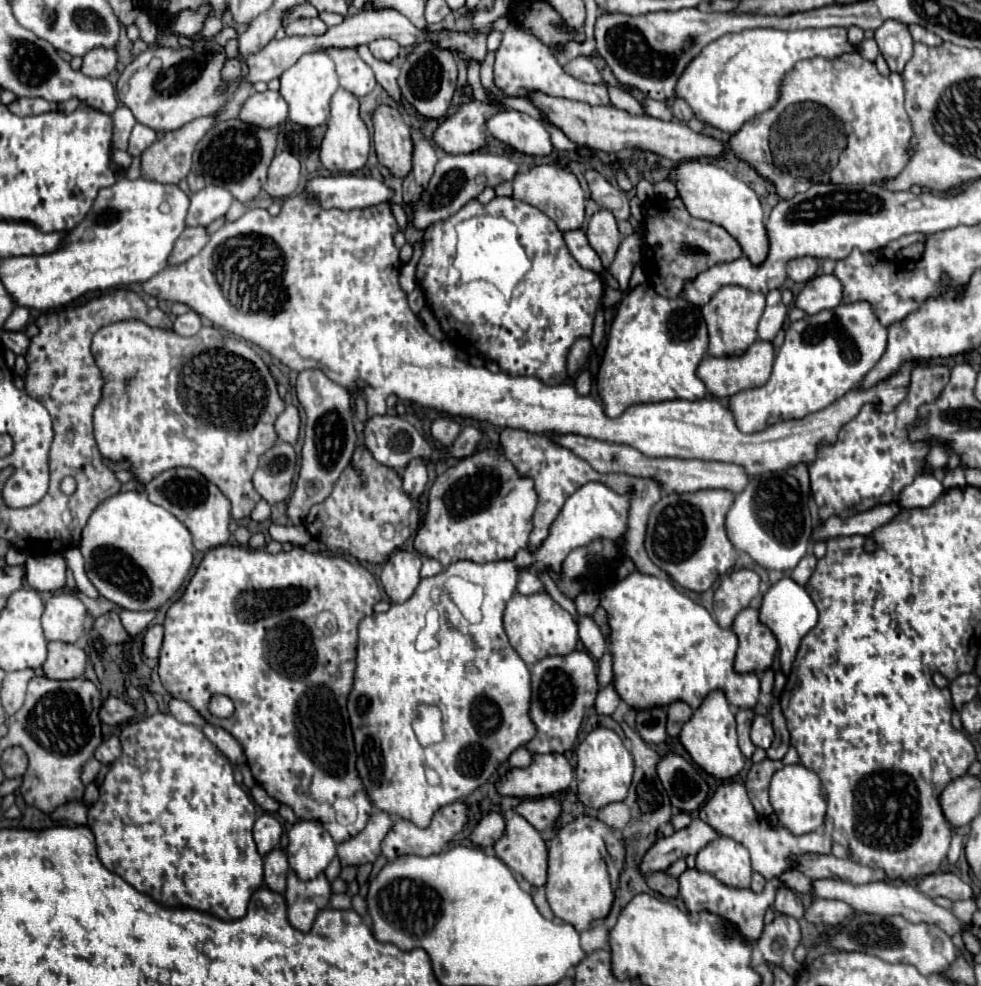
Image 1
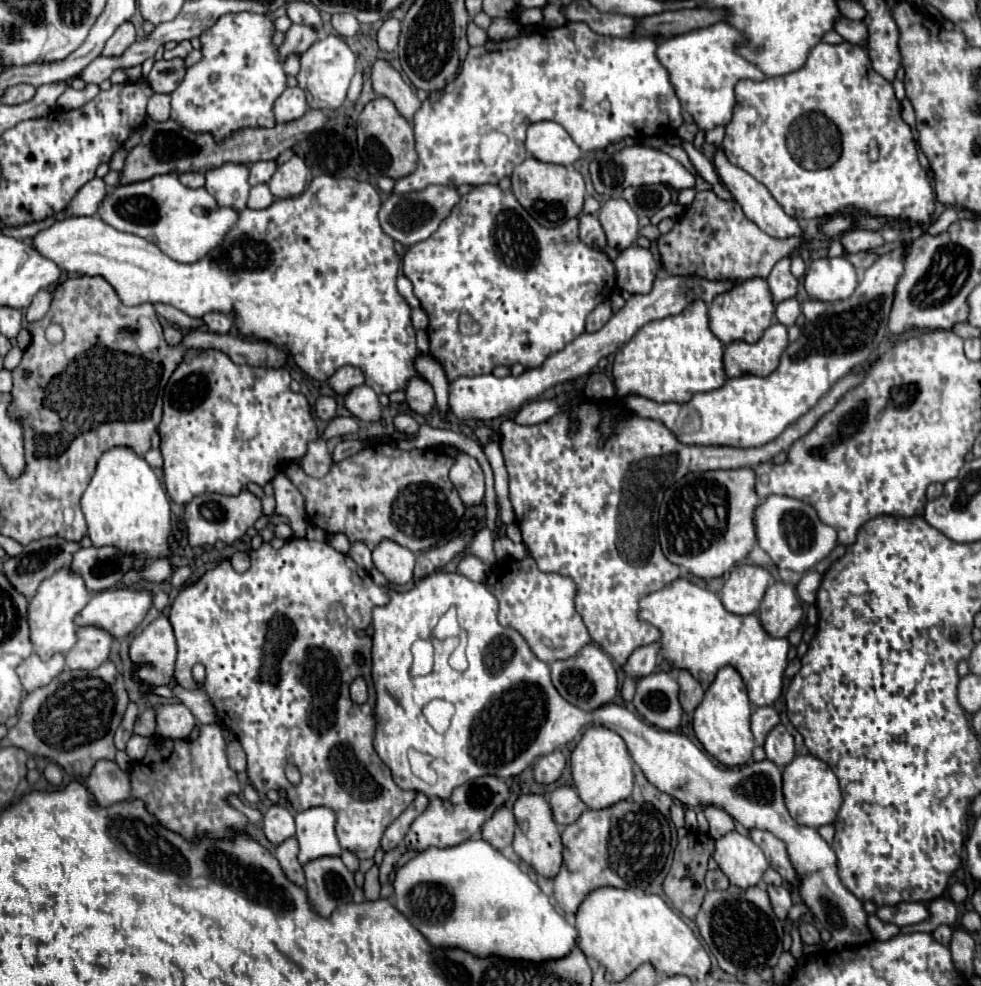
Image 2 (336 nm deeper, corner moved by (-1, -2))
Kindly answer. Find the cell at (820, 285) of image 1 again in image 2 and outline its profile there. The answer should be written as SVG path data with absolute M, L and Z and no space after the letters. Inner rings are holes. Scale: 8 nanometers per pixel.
M822 257L812 261L804 285L812 299L840 301L854 293L858 277L854 265L846 257Z

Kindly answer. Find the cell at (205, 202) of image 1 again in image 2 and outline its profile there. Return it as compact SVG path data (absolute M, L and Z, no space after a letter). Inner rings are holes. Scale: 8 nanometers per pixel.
M260 161L254 163L250 167L250 185L258 185L258 183L268 183L270 177L274 175L278 163L276 161Z

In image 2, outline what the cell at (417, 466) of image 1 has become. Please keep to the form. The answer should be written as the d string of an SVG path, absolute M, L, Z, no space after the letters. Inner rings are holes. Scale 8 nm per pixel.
M398 413L394 417L394 427L396 427L398 433L404 433L408 437L416 437L418 435L418 423L408 413Z

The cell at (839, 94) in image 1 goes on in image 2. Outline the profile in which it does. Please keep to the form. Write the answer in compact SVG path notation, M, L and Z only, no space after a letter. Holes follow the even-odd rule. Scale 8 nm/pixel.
M842 41L838 45L818 43L808 53L808 59L806 59L804 67L800 67L798 71L782 75L782 77L770 77L770 79L764 79L764 81L742 79L742 81L738 81L734 93L736 93L734 117L726 125L726 137L724 137L722 149L724 149L726 157L736 167L748 171L754 179L758 179L772 193L772 197L778 201L778 205L790 217L796 217L796 219L814 219L814 217L826 217L826 215L846 215L848 211L860 211L860 213L878 215L878 217L904 219L904 221L910 221L910 223L916 223L916 225L928 225L928 223L934 221L934 211L936 211L936 205L934 205L936 203L934 187L928 181L926 171L918 163L918 155L916 155L916 147L914 147L914 139L912 139L910 127L900 117L900 103L894 97L892 85L884 77L876 75L876 71L872 71L868 51L862 45L854 45L854 43L848 43L848 41Z

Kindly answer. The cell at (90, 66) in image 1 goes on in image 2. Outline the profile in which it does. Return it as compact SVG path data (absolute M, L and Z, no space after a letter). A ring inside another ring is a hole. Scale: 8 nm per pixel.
M130 21L122 23L114 35L106 41L106 47L102 51L102 55L106 57L112 57L112 55L122 55L132 43L136 41L136 31L134 31L134 25Z

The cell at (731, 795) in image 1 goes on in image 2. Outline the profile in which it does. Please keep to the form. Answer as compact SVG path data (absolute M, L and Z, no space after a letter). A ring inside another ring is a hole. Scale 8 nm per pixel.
M706 807L704 815L710 823L710 835L714 839L720 839L720 837L724 837L726 833L730 833L734 829L734 819L720 807Z

